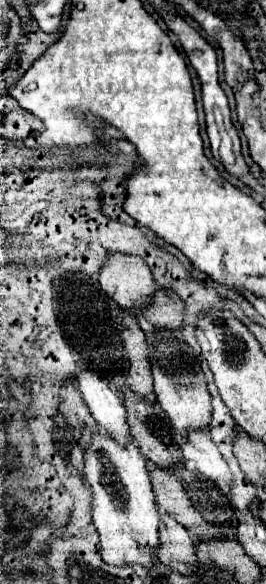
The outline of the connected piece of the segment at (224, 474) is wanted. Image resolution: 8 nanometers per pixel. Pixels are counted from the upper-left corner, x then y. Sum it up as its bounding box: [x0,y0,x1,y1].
[180,430,232,482]

